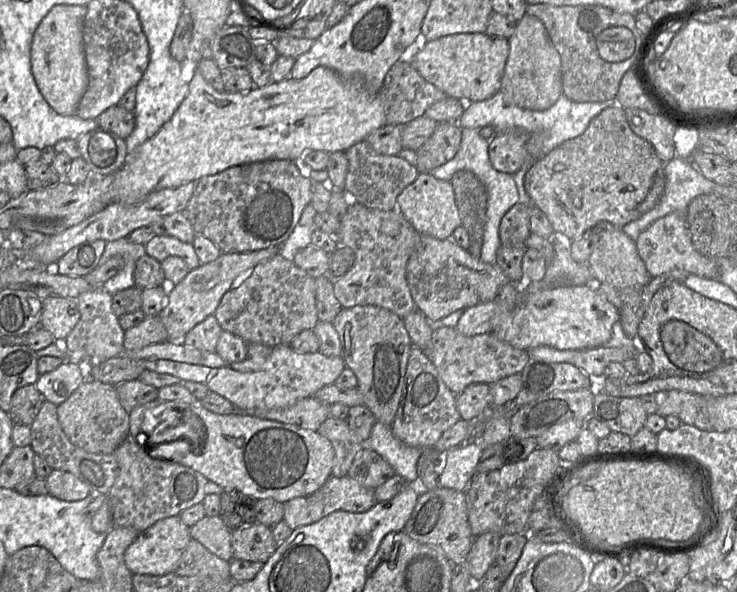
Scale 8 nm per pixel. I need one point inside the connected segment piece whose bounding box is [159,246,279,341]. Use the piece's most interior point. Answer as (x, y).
(197, 296)

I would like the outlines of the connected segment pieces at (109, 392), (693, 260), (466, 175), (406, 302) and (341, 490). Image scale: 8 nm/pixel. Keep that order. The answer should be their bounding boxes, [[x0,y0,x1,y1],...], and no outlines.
[[57,379,129,454],[635,213,721,280],[451,170,487,258],[333,202,421,318],[283,475,377,530]]

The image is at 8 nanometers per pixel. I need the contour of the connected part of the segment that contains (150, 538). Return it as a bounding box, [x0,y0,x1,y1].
[124,516,191,576]

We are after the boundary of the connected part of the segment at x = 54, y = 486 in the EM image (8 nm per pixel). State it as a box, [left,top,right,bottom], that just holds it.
[45,469,90,501]

